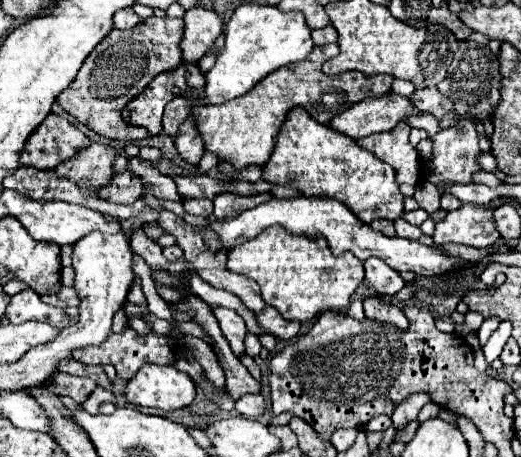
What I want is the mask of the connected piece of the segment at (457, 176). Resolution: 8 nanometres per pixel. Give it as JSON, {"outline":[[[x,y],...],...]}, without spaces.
{"outline":[[[459,119],[459,123],[451,129],[443,129],[433,137],[433,155],[427,181],[433,185],[449,185],[449,183],[471,183],[471,175],[479,171],[477,155],[479,155],[479,139],[471,119]]]}

